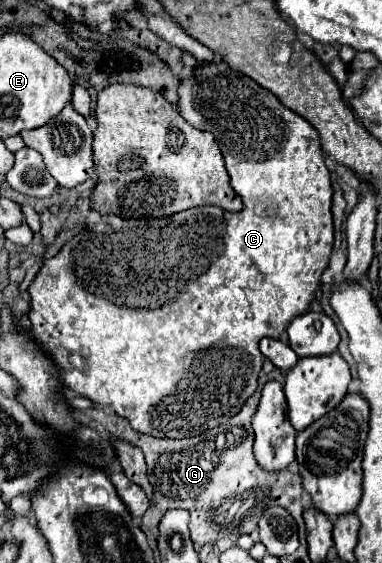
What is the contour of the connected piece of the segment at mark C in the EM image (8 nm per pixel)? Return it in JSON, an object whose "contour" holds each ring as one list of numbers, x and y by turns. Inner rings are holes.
{"contour":[[217,57,213,65,199,67,195,71,195,77,181,81,179,107,181,107,181,115,193,127,213,133,225,157,230,185,242,198,243,209,239,213,229,213,223,211,221,207,195,207,167,219,143,219,143,221,123,221,121,217,103,217,89,233,87,231,77,233,65,243,65,247,55,257,47,259,29,287,31,293,29,333,33,335,33,341,41,345,45,353,49,353,53,365,57,365,61,385,91,399,95,405,113,409,119,417,127,419,135,431,153,437,169,437,169,439,193,437,207,429,227,423,255,393,257,375,263,365,259,341,263,337,283,337,291,319,309,311,315,299,315,291,321,287,321,275,329,267,329,255,333,251,333,233,335,233,333,213,331,213,331,197,333,197,331,175,323,159,317,131,313,129,313,125,309,125,309,121,285,109,285,105,281,105,281,101,277,101,273,93,261,89,249,77,229,69,229,65,221,61,221,57]]}

